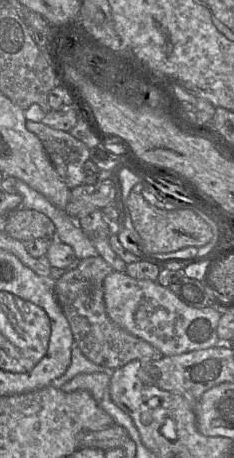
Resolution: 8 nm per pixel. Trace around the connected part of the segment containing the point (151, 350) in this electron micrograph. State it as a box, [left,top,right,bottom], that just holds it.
[53,255,163,371]

